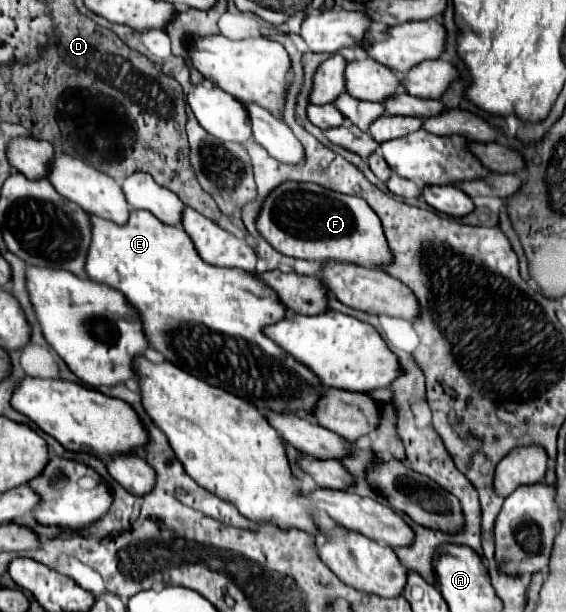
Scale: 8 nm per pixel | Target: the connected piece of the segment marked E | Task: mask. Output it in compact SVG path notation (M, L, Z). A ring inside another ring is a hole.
M131 210L125 224L115 224L99 216L89 216L89 220L91 246L85 262L87 276L93 282L103 282L119 290L127 298L141 318L147 342L171 364L183 368L199 380L209 382L211 386L225 388L257 408L275 408L277 412L283 412L309 410L315 404L317 392L323 390L321 382L273 340L263 336L263 328L275 324L287 312L269 286L255 280L249 272L205 264L183 228L163 224L151 212Z

